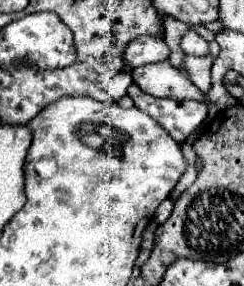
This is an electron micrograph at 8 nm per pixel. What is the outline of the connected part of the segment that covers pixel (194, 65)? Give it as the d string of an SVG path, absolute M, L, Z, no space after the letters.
M215 41L209 47L211 47L211 55L209 57L185 55L185 61L181 65L181 69L189 73L191 83L195 87L199 87L203 93L207 93L211 89L211 65L213 65L213 59L219 55L219 45Z

